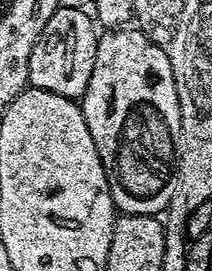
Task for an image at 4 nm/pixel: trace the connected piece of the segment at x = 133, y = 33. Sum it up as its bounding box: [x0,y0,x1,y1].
[80,26,182,216]

